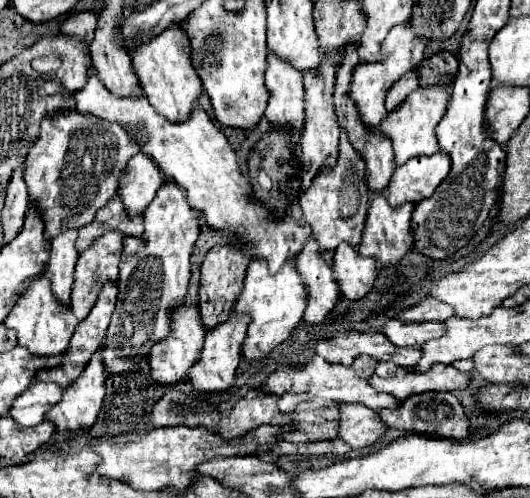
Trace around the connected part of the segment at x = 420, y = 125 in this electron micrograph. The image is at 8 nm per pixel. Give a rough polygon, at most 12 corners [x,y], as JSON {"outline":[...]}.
{"outline":[[452,81],[418,87],[378,129],[396,165],[440,149]]}

